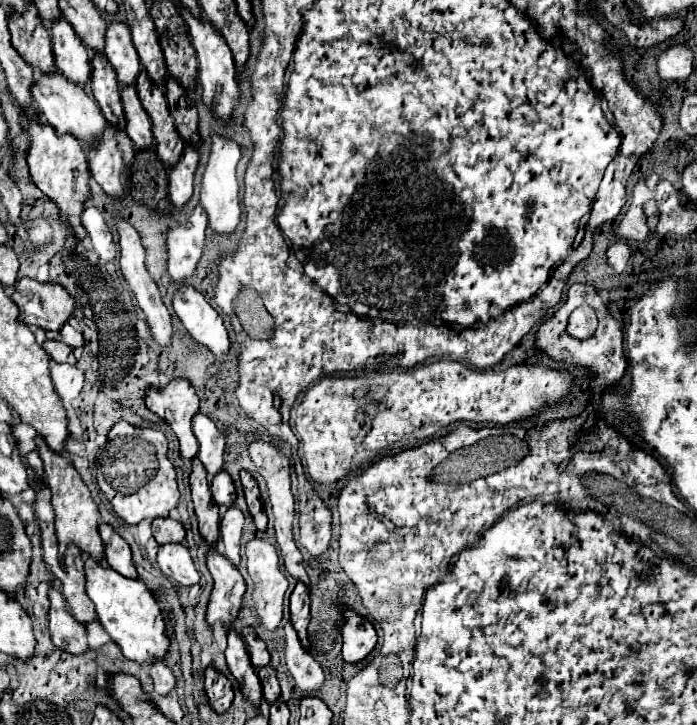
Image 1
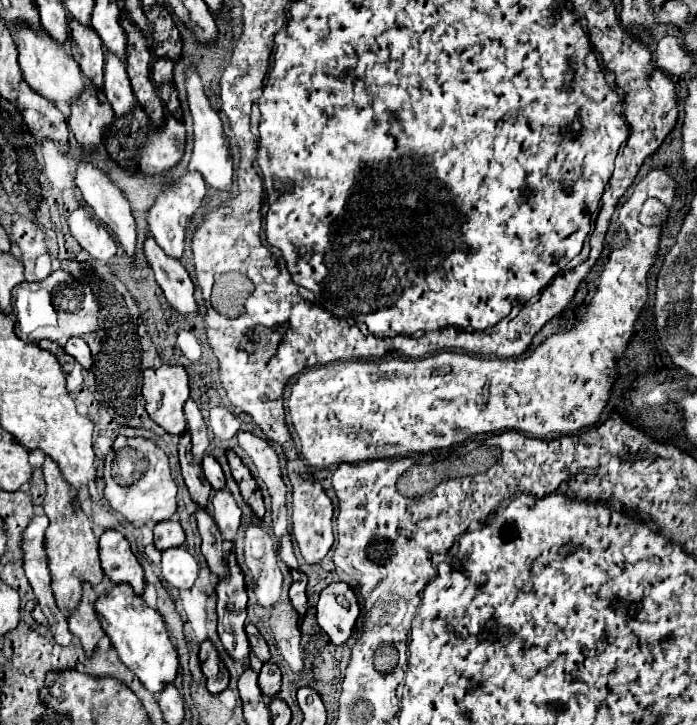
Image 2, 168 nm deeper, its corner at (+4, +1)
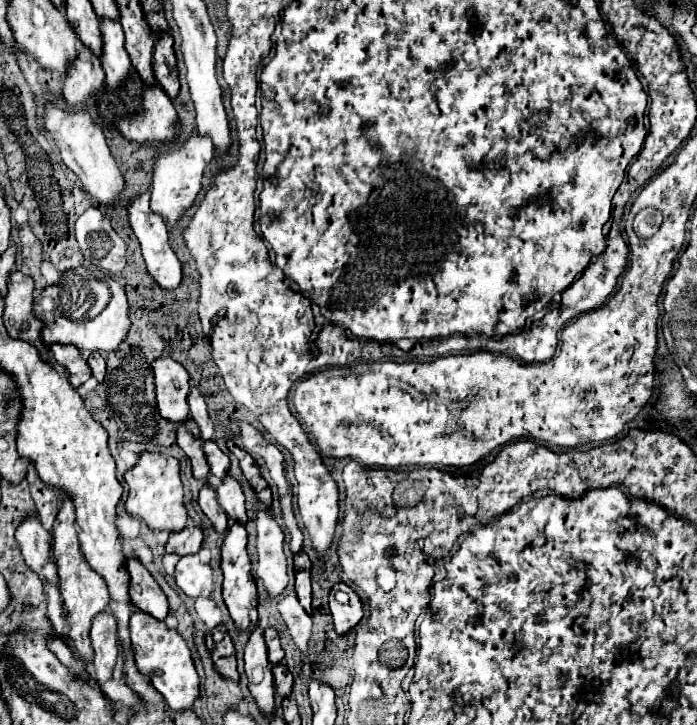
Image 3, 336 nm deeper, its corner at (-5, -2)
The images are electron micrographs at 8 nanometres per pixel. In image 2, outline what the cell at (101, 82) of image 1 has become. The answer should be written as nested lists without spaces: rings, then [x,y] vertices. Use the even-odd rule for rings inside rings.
[[[71,20],[69,28],[71,28],[73,58],[79,62],[79,68],[83,72],[83,76],[87,80],[91,80],[95,84],[95,88],[101,90],[105,54],[103,54],[103,44],[101,44],[99,34],[93,28],[83,26],[75,20]]]

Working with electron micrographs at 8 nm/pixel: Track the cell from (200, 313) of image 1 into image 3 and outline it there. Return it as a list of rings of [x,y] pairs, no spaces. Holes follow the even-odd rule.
[[[138,193],[128,205],[126,205],[126,213],[128,213],[128,223],[136,235],[136,239],[140,241],[142,247],[142,259],[146,263],[148,273],[154,277],[154,281],[162,287],[162,289],[176,289],[182,283],[182,265],[178,261],[178,257],[174,255],[170,243],[168,243],[168,229],[162,221],[162,217],[158,213],[150,211],[150,193]]]

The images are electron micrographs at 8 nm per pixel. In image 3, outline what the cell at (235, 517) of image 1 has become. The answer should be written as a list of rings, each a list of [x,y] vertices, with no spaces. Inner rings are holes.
[[[226,475],[222,479],[222,483],[216,487],[216,493],[218,493],[218,503],[222,505],[222,509],[226,511],[226,515],[230,519],[236,519],[238,523],[246,525],[246,507],[244,507],[244,493],[242,493],[242,487],[240,483]]]

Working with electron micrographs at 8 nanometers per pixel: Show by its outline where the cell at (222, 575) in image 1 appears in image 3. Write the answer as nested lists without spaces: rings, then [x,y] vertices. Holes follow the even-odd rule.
[[[204,483],[204,487],[200,489],[198,505],[200,505],[202,513],[214,523],[214,529],[216,529],[220,535],[224,535],[226,529],[228,529],[228,519],[226,519],[224,509],[220,509],[220,505],[218,505],[218,501],[216,501],[216,491],[212,489],[210,483]]]

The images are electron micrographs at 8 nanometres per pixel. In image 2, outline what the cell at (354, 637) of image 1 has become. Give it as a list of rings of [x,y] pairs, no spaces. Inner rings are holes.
[[[333,582],[321,590],[317,602],[317,622],[329,634],[335,646],[345,644],[351,638],[357,618],[359,618],[359,606],[349,584]],[[339,598],[345,600],[345,604],[339,602]]]

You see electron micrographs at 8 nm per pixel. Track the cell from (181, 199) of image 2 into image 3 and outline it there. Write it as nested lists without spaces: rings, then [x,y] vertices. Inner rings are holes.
[[[194,129],[184,145],[168,151],[160,151],[154,155],[150,209],[162,215],[168,221],[168,225],[176,225],[180,221],[180,215],[194,203],[196,195],[200,193],[202,173],[204,173],[204,167],[212,161],[212,151],[214,151],[214,145],[210,137],[200,137]]]

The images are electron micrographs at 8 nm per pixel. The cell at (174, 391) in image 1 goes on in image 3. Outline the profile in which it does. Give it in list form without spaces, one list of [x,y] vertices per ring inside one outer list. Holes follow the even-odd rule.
[[[160,357],[152,363],[156,379],[156,397],[162,417],[182,423],[188,419],[190,377],[186,369],[172,357]]]

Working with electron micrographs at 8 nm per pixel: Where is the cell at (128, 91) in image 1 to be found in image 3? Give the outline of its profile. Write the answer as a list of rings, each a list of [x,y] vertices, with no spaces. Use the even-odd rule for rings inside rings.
[[[102,17],[100,19],[100,31],[102,31],[102,53],[100,63],[106,73],[106,83],[110,87],[118,87],[124,83],[124,77],[128,77],[132,63],[124,49],[124,31],[120,21],[112,21]]]

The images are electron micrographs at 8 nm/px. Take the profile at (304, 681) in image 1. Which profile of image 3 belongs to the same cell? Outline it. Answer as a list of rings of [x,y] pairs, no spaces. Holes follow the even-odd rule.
[[[294,593],[286,595],[280,603],[278,603],[278,611],[282,615],[282,619],[288,625],[288,631],[294,639],[294,643],[300,647],[300,651],[308,649],[308,639],[310,639],[310,631],[312,631],[312,619],[310,615],[304,611],[304,607],[300,605],[298,597]]]

